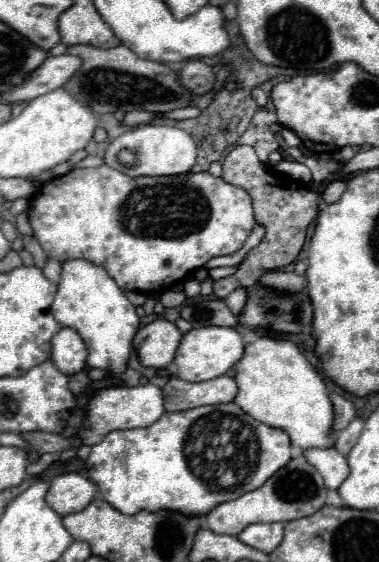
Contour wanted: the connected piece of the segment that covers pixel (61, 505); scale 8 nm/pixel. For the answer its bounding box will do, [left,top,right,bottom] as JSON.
[46,472,98,516]

